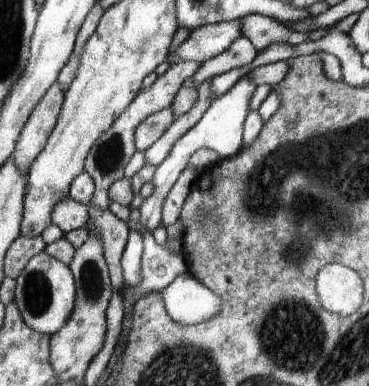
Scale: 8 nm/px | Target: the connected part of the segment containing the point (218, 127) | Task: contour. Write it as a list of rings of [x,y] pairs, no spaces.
[[[242,75],[239,81],[226,94],[214,99],[202,118],[192,127],[171,150],[168,158],[157,167],[156,174],[151,183],[154,185],[153,195],[146,198],[143,205],[139,208],[141,213],[140,221],[148,231],[154,231],[161,225],[161,210],[163,202],[168,193],[172,190],[175,182],[180,178],[182,171],[188,164],[191,156],[201,148],[208,148],[214,151],[221,160],[234,158],[243,148],[243,124],[249,113],[249,104],[257,89],[252,81]]]

